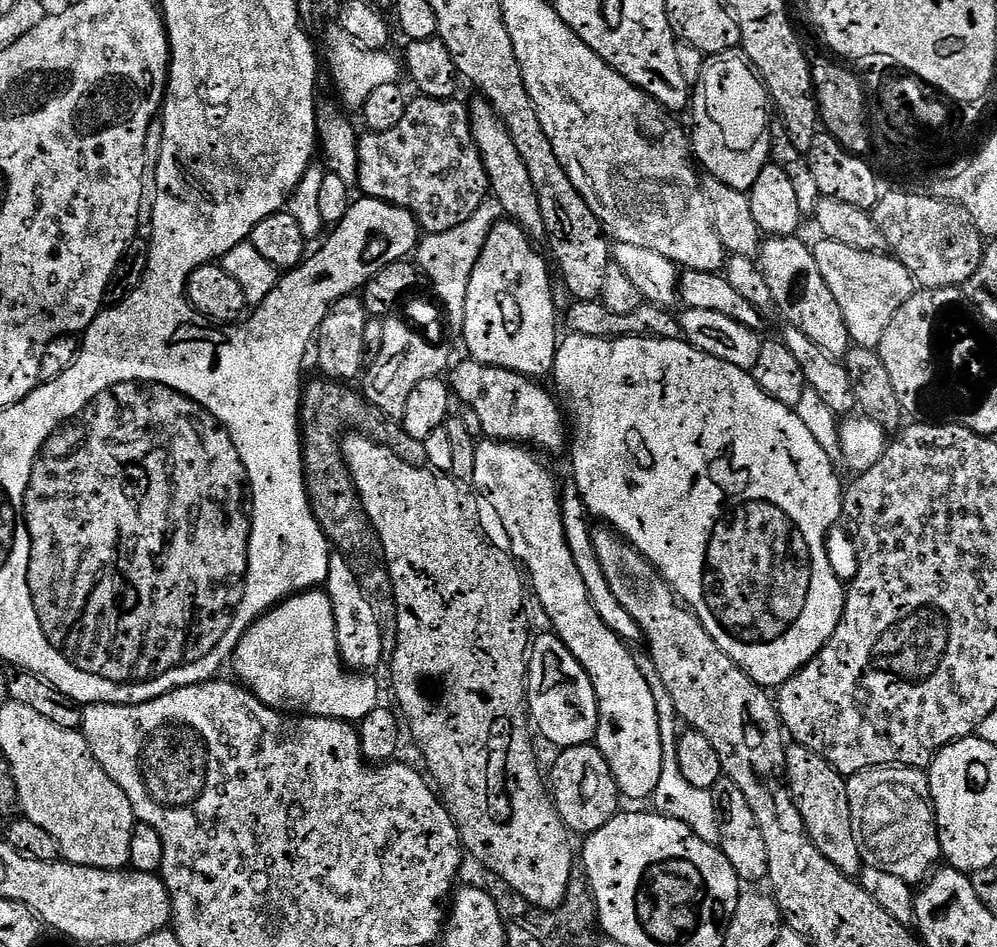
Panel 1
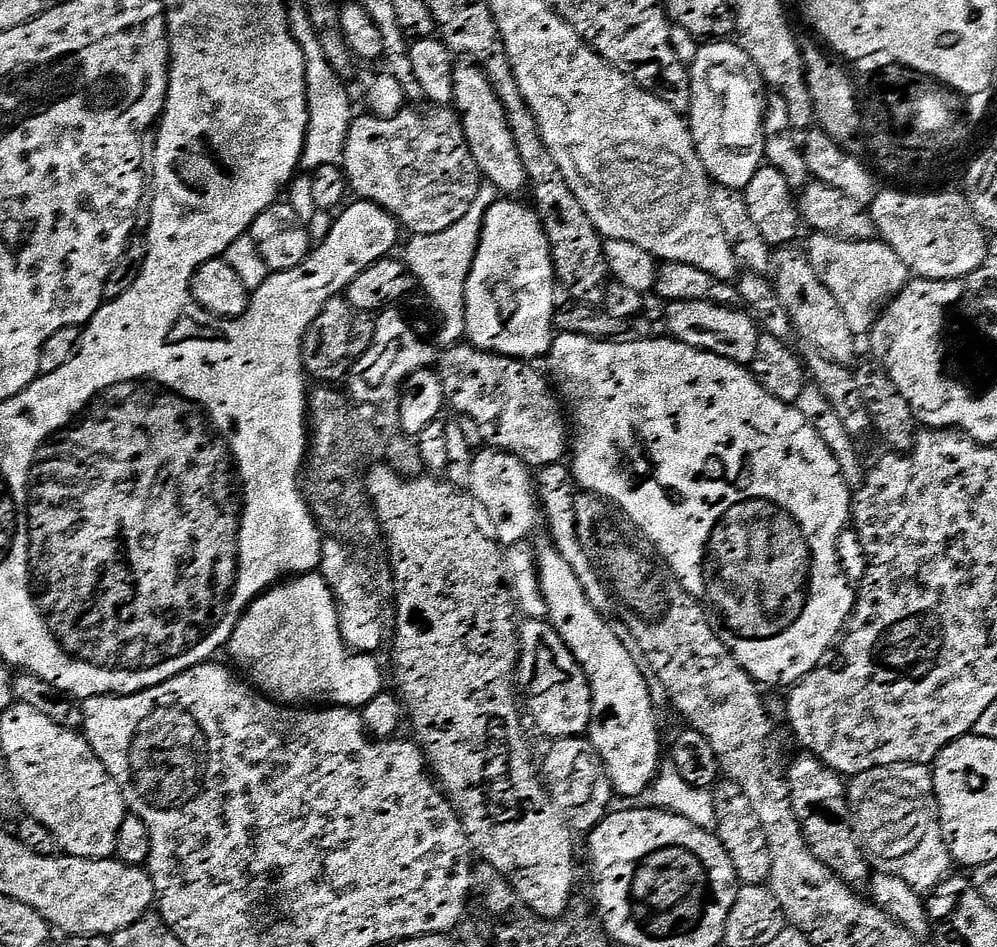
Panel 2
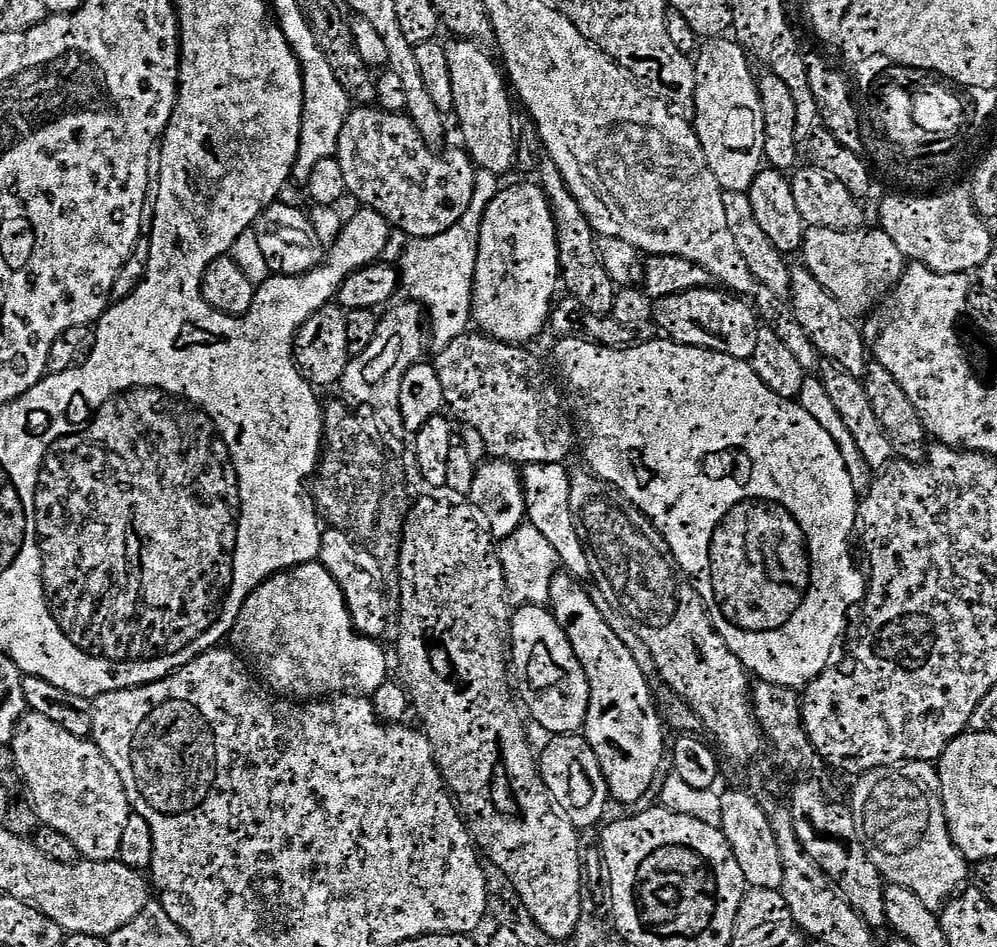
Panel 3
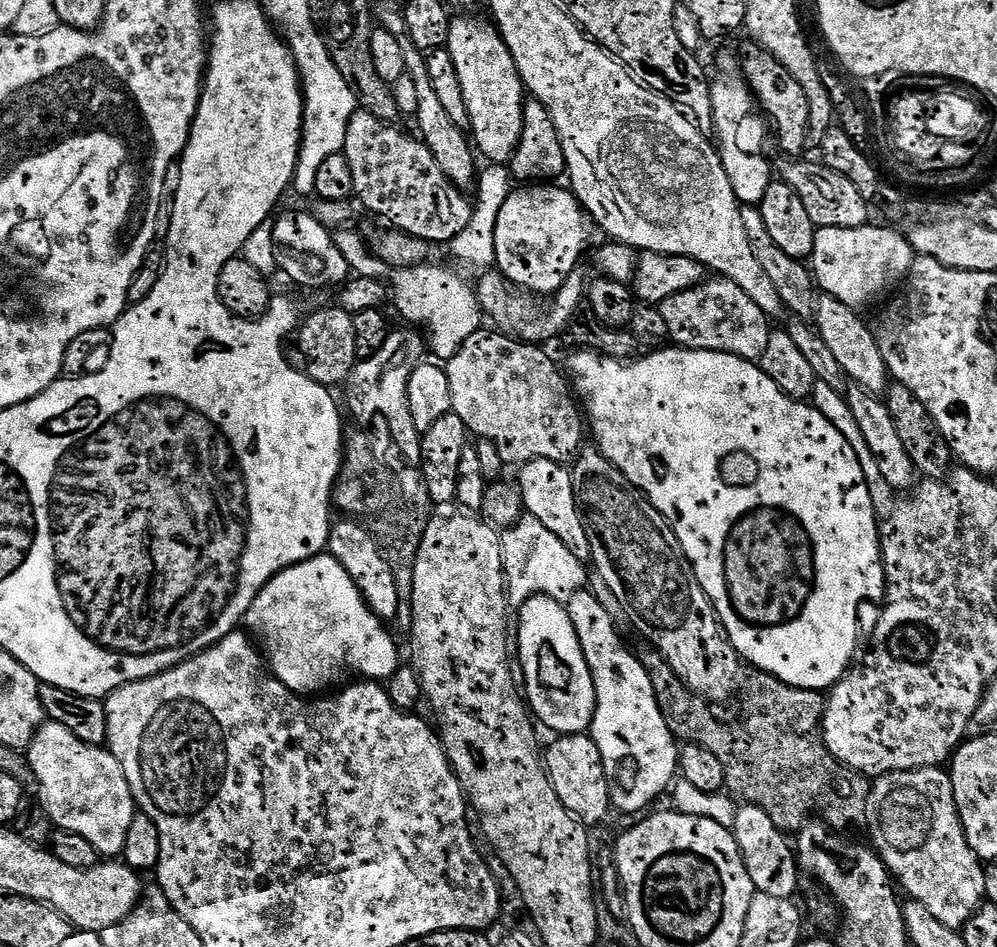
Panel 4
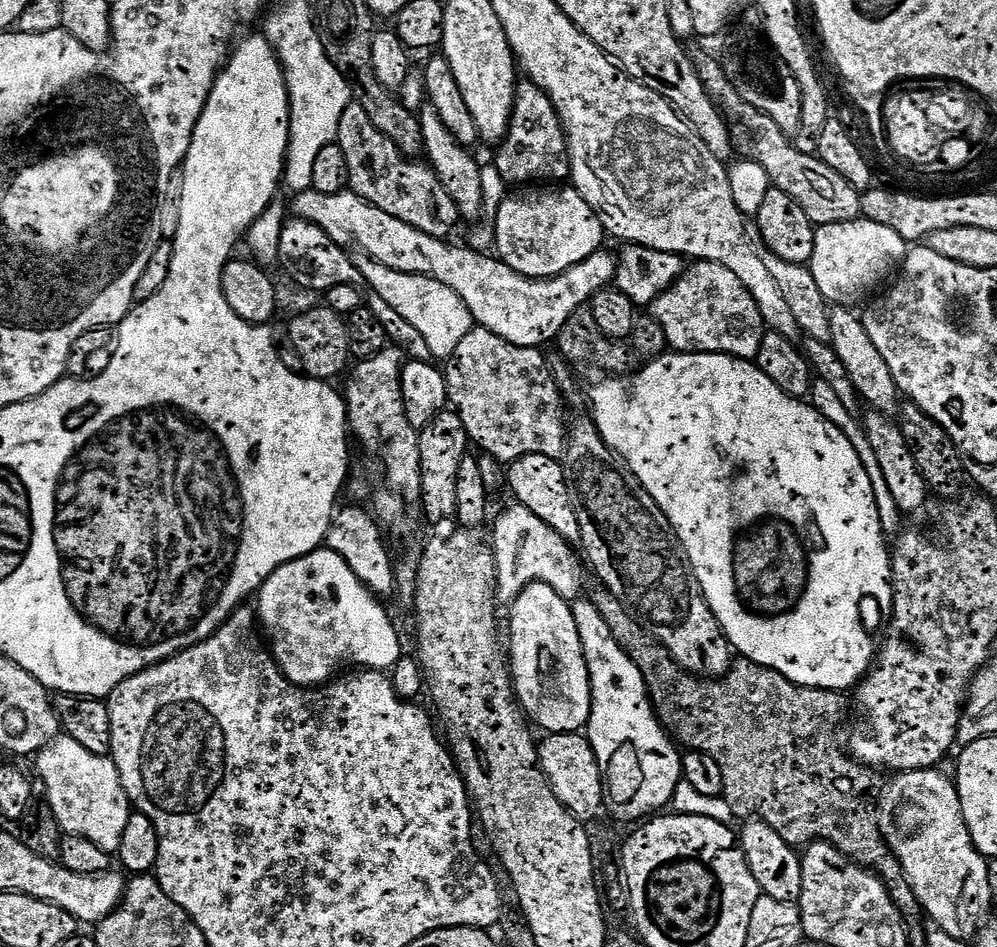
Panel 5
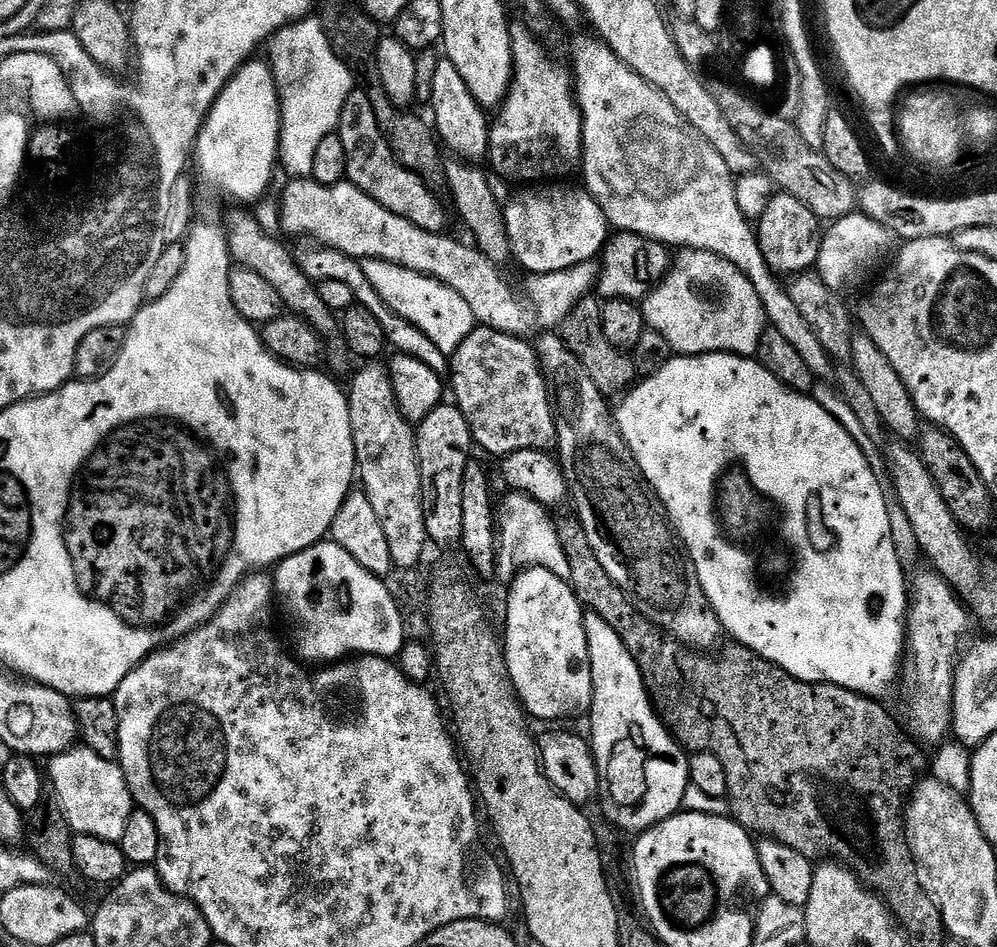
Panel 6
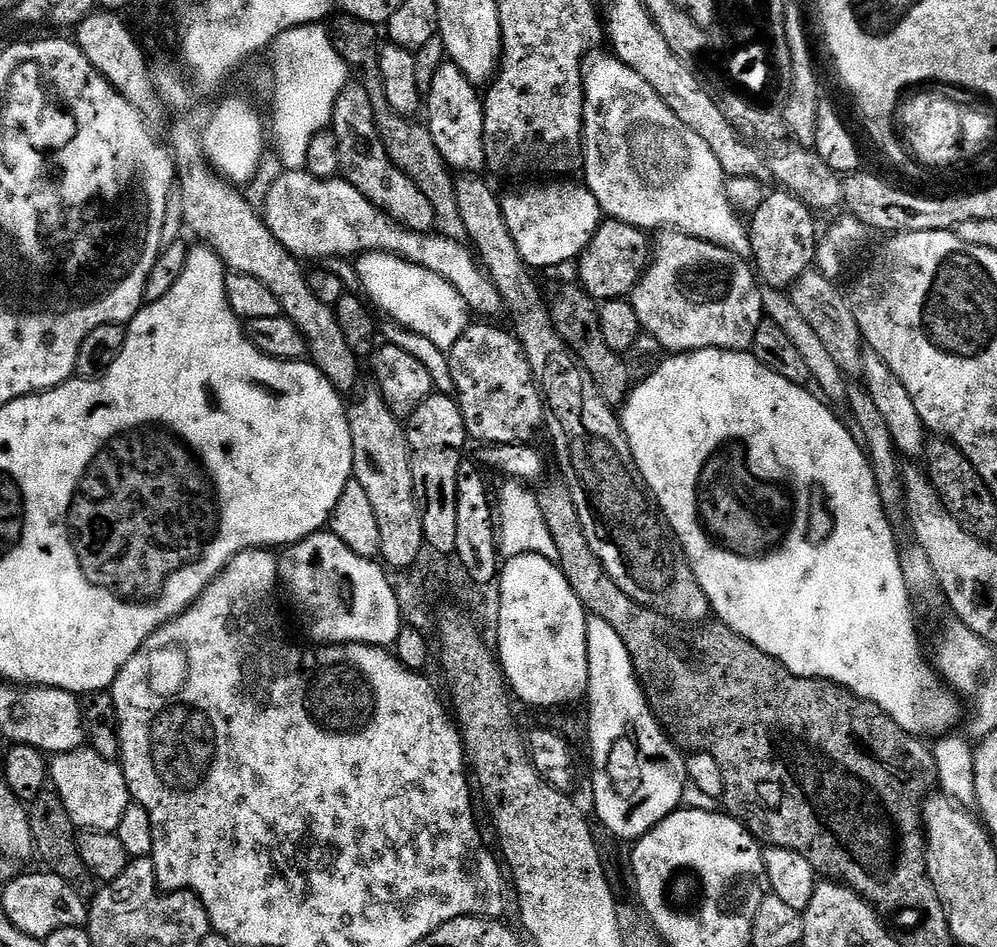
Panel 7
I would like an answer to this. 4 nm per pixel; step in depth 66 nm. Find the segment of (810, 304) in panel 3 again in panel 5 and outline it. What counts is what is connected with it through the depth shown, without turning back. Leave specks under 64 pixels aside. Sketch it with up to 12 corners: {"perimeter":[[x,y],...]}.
{"perimeter":[[848,306],[829,311],[832,349],[861,401],[895,413],[894,374],[863,319]]}

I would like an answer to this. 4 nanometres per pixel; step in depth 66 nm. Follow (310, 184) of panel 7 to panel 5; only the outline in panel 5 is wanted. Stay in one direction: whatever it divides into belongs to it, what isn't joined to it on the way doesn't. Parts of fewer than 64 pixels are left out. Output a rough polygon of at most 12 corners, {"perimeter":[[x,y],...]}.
{"perimeter":[[351,190],[290,208],[347,250],[450,286],[479,327],[523,348],[616,279],[601,250],[531,280],[422,234]]}

